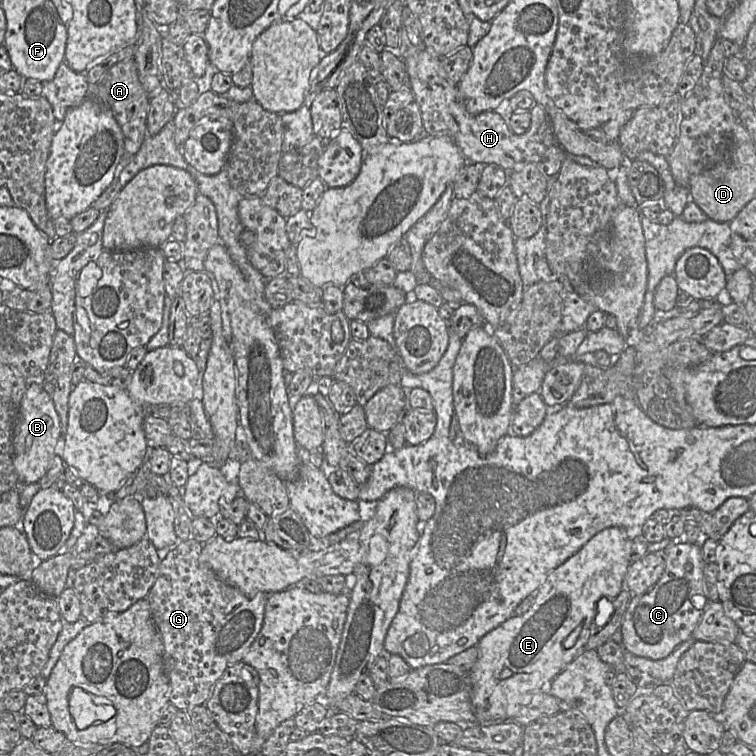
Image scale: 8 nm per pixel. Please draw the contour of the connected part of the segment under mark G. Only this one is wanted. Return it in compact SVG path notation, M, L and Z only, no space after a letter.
M193 538L178 541L174 547L163 552L158 576L145 597L164 644L163 664L170 682L170 702L183 711L204 705L224 671L243 660L262 628L266 602L269 594L272 594L258 593L254 597L248 597L224 583L201 561L202 548L203 544Z

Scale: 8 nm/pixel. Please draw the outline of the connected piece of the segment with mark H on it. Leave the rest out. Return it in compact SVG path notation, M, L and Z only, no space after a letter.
M424 49L417 58L409 58L406 65L409 86L421 111L423 135L450 137L468 163L497 164L507 172L521 170L526 164L535 163L546 177L559 173L568 154L557 141L552 121L539 103L535 102L529 110L530 128L522 135L514 134L496 111L471 115L459 96L457 85L450 84L446 79L440 58Z

